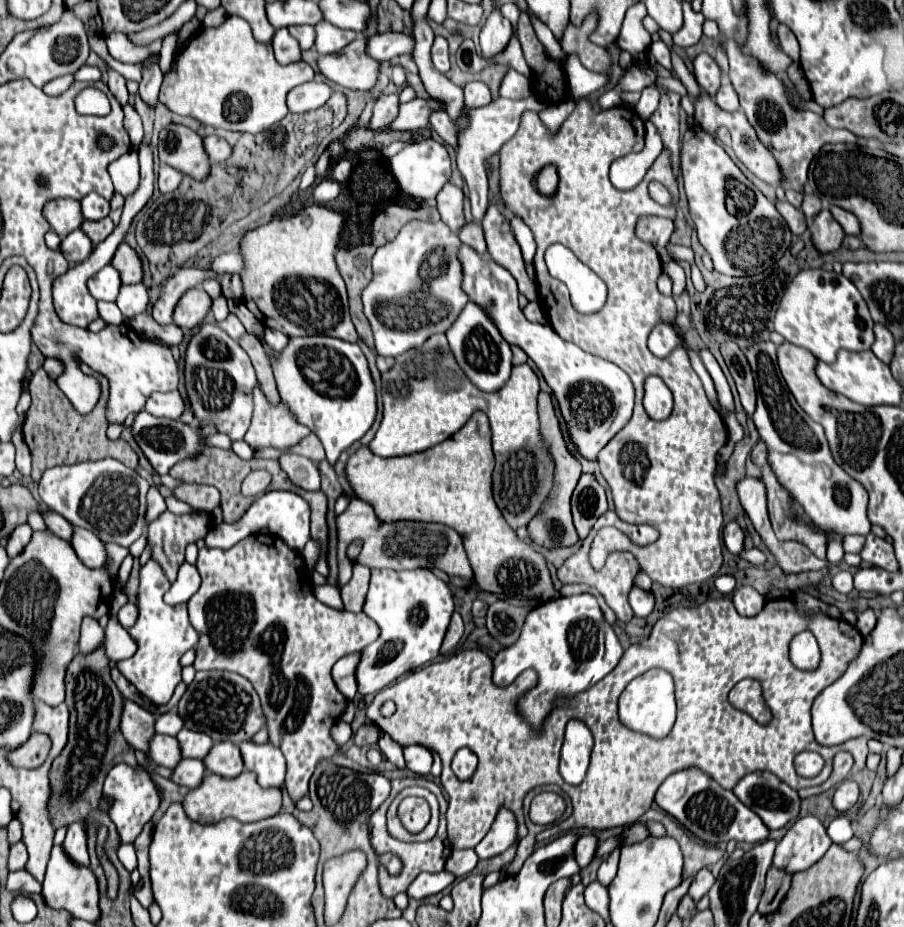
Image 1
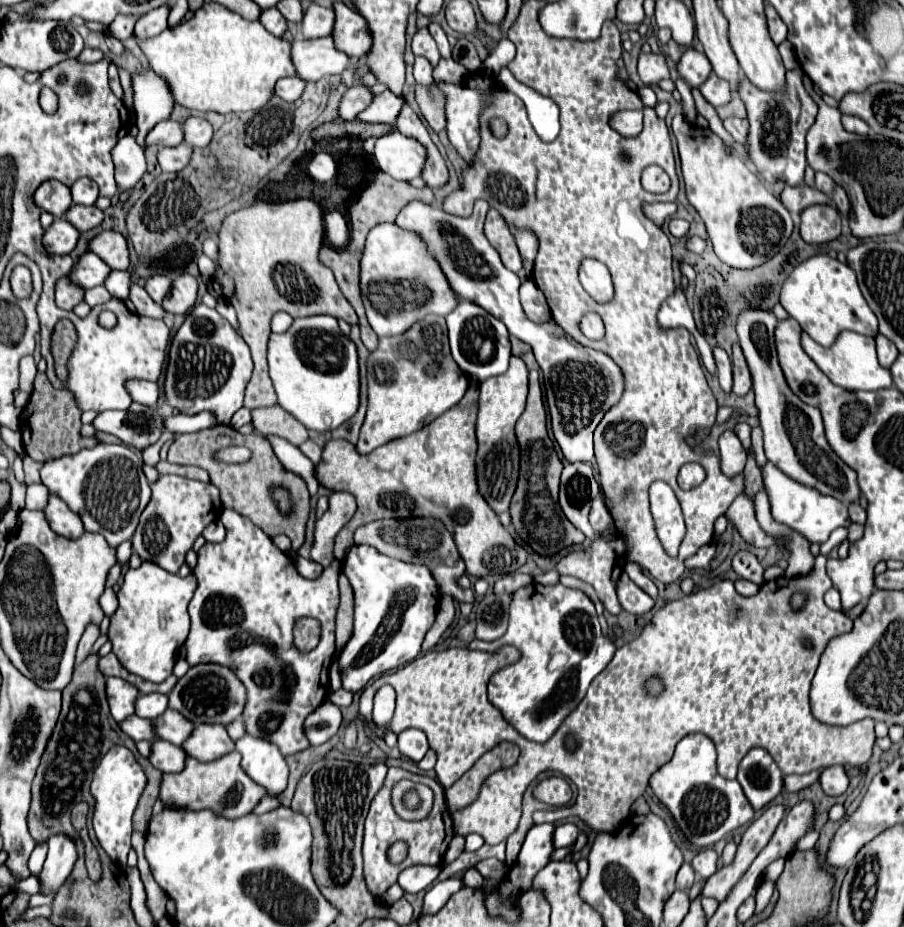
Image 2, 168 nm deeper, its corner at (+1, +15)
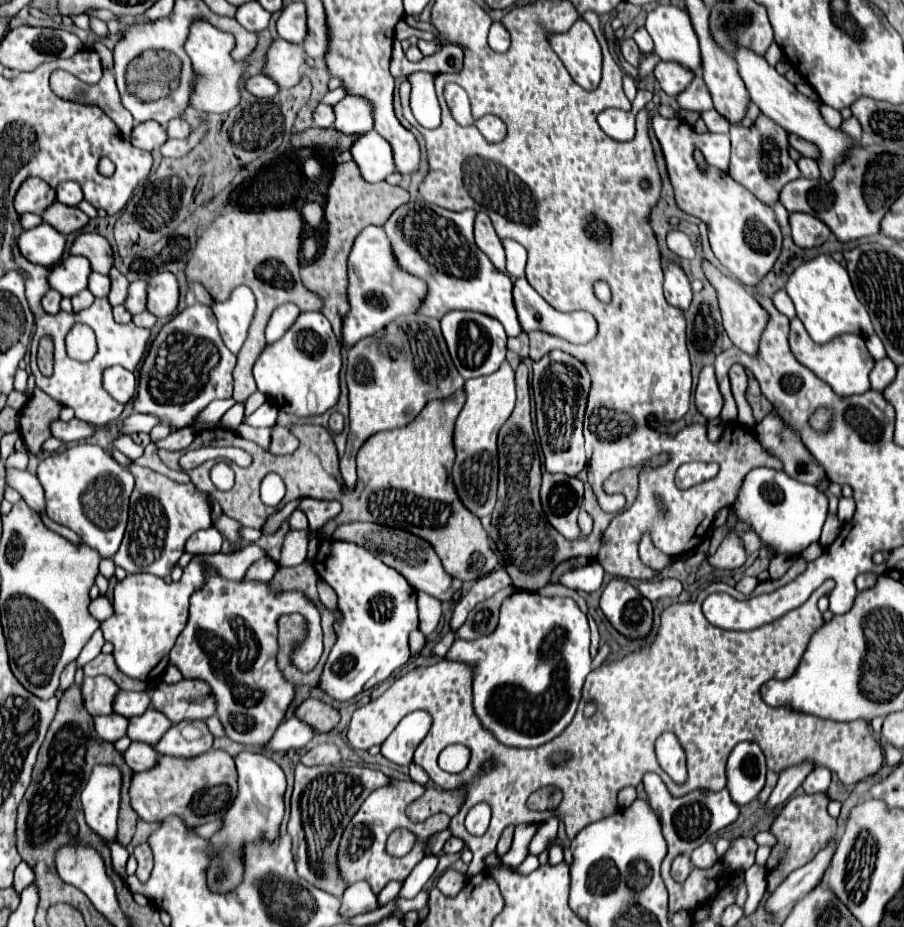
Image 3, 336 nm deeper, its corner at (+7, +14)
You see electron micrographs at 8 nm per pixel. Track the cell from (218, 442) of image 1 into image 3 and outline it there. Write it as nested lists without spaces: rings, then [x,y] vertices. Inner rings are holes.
[[[118,436],[112,444],[114,444],[116,450],[120,450],[120,452],[122,452],[124,456],[128,456],[130,460],[136,460],[136,458],[140,458],[140,456],[144,454],[144,448],[142,448],[140,444],[132,442],[130,436]]]

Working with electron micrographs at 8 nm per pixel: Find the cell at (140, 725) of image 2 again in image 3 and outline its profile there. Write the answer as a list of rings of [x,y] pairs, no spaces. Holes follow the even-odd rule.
[[[120,714],[94,716],[94,730],[106,742],[116,742],[118,738],[126,736],[126,726],[128,726],[128,720]]]

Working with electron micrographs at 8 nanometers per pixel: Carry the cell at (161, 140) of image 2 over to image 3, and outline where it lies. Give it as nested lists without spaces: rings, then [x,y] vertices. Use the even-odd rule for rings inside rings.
[[[154,120],[142,122],[142,124],[134,126],[134,130],[130,134],[130,142],[132,142],[132,146],[136,146],[140,150],[152,152],[166,142],[166,130],[164,130],[164,126],[160,126]]]

